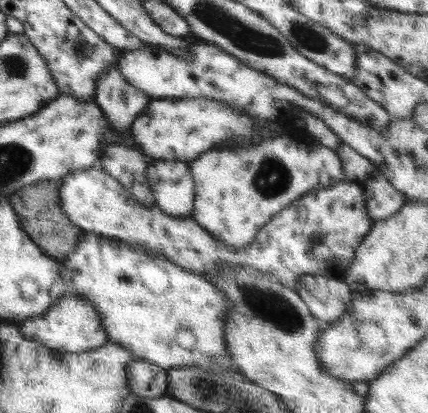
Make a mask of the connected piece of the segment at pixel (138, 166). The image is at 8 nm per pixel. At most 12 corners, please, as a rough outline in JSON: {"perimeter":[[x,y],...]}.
{"perimeter":[[108,145],[99,167],[140,205],[156,201],[147,187],[148,159],[139,147]]}

